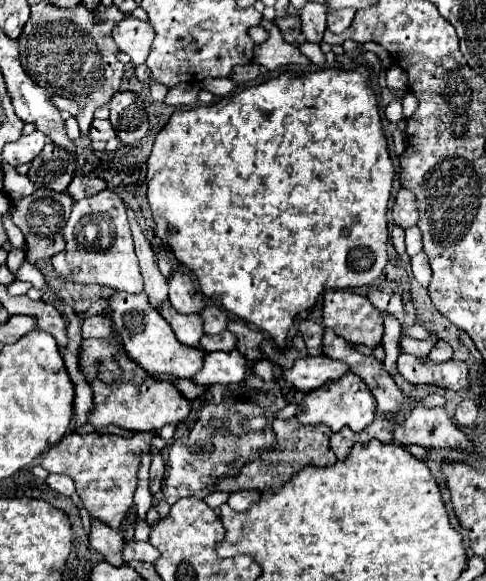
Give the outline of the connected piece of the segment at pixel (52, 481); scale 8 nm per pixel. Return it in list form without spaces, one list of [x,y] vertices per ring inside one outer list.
[[[49,475],[49,477],[47,477],[47,485],[49,485],[51,489],[55,489],[57,493],[67,495],[67,497],[71,497],[71,495],[75,493],[75,483],[73,483],[73,479],[67,477],[67,475]]]

